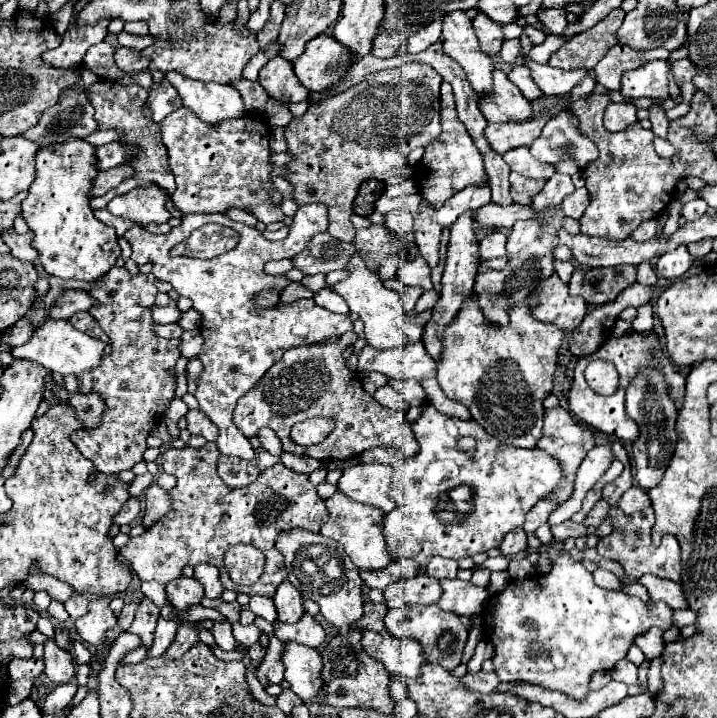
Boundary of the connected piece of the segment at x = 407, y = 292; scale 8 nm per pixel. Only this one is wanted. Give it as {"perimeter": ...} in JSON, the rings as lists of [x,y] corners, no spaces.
{"perimeter":[[[388,279],[384,285],[386,285],[388,289],[394,289],[396,293],[400,293],[400,299],[402,299],[402,303],[404,303],[404,313],[410,313],[410,311],[414,309],[416,301],[420,299],[420,295],[424,293],[424,289],[420,289],[420,287],[404,287],[404,285],[400,285],[400,281],[396,281],[396,279]]]}

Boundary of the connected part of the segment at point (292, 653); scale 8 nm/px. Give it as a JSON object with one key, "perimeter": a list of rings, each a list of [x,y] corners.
{"perimeter":[[[286,641],[280,657],[284,665],[284,679],[290,683],[290,689],[304,701],[314,699],[322,689],[322,657],[316,649]]]}

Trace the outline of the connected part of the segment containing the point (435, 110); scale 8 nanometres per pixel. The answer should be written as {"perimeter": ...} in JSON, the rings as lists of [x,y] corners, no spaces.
{"perimeter":[[[408,63],[396,69],[376,71],[364,77],[358,85],[328,97],[318,103],[310,103],[308,111],[298,119],[294,117],[286,129],[284,137],[288,143],[288,153],[292,161],[286,165],[284,179],[294,185],[292,199],[298,205],[304,203],[324,203],[330,215],[328,233],[340,241],[354,241],[354,225],[350,221],[352,201],[358,193],[358,187],[366,179],[390,179],[399,176],[406,155],[416,147],[426,147],[440,135],[440,83],[442,79],[430,65]]]}

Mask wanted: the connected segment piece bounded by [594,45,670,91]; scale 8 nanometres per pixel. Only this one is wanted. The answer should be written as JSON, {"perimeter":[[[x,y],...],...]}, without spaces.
{"perimeter":[[[616,45],[596,65],[594,73],[598,77],[598,83],[602,83],[608,89],[618,91],[620,77],[624,74],[624,71],[636,69],[643,62],[668,60],[669,55],[670,52],[662,47],[640,52],[636,49],[630,49],[628,45]]]}

